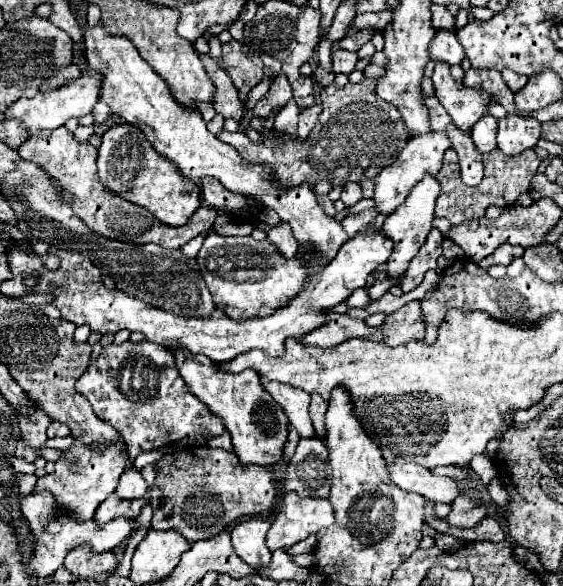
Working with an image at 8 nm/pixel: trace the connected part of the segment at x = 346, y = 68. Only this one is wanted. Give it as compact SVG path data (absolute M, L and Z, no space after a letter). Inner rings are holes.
M337 48L333 50L333 72L343 72L343 74L351 74L355 70L355 64L357 64L357 54L355 52L349 52L349 50L343 50L343 48Z

